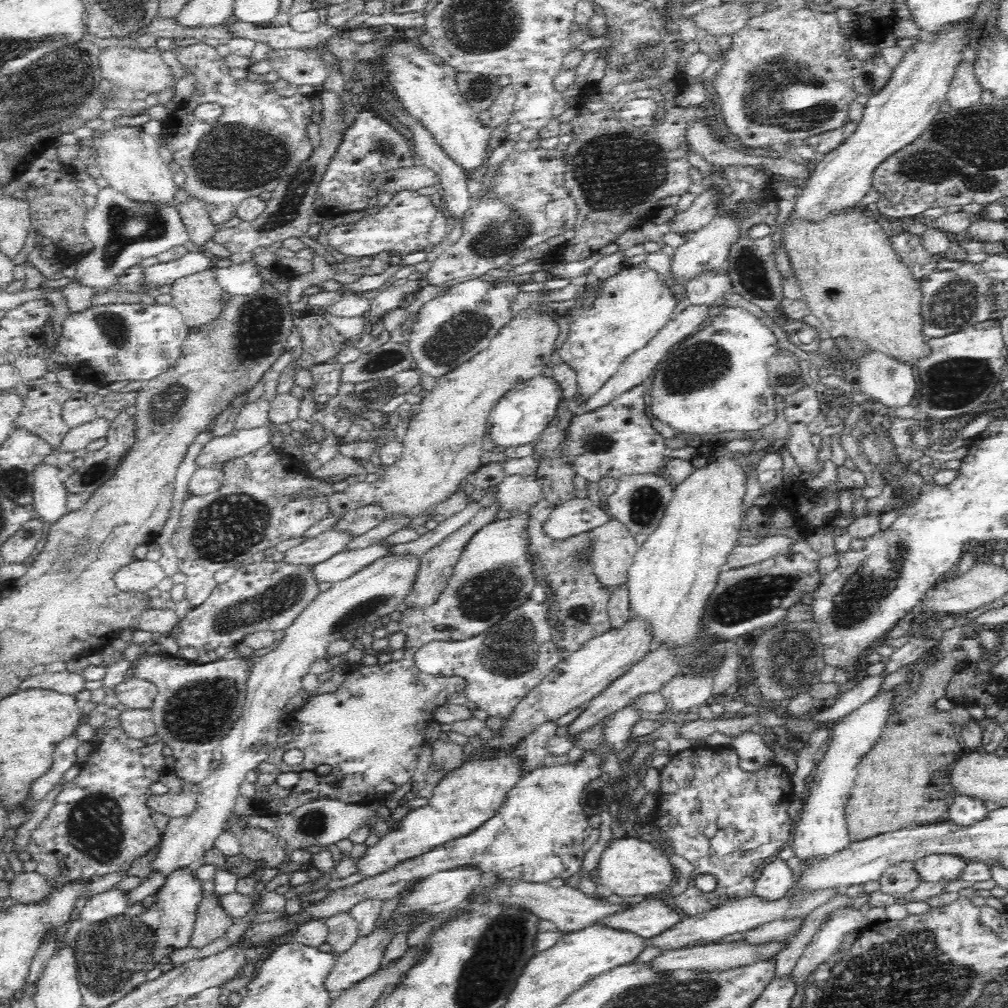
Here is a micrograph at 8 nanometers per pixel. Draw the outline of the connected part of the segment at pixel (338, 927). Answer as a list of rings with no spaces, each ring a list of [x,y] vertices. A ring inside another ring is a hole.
[[[345,912],[326,919],[325,923],[329,930],[325,948],[335,958],[344,954],[360,936],[357,920]]]

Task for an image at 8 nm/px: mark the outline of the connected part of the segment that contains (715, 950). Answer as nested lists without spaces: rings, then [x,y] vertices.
[[[739,941],[694,944],[674,950],[666,950],[652,960],[658,970],[673,971],[692,969],[705,971],[728,970],[738,965],[751,963],[758,958],[768,958],[776,951],[780,952],[784,946],[772,942],[770,945],[756,948],[743,945]]]

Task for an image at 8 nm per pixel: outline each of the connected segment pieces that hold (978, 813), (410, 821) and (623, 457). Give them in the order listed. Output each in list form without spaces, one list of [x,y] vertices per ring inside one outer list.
[[[964,794],[950,796],[949,821],[960,826],[972,826],[975,822],[986,818],[988,808],[985,800]]]
[[[520,742],[512,755],[505,755],[498,759],[492,759],[491,757],[488,761],[471,761],[462,764],[462,766],[456,768],[456,770],[452,770],[448,774],[444,774],[444,777],[434,787],[428,804],[409,811],[408,816],[400,822],[397,830],[386,834],[384,838],[376,842],[375,846],[366,848],[366,852],[356,860],[355,867],[358,870],[358,874],[362,874],[364,879],[378,876],[378,874],[394,868],[396,864],[420,856],[436,848],[436,846],[442,846],[446,842],[470,836],[474,830],[478,830],[482,824],[496,814],[499,806],[502,806],[502,801],[506,798],[506,793],[511,788],[514,788],[517,780],[522,777],[522,771],[520,771],[522,751],[523,742]]]
[[[640,384],[604,406],[572,417],[566,430],[566,438],[559,444],[557,458],[589,483],[604,477],[618,478],[625,474],[663,474],[666,464],[663,458],[666,456],[698,461],[697,448],[690,447],[689,444],[683,448],[668,448],[666,438],[658,434],[658,430],[654,430],[652,420],[646,414],[646,389],[647,385]]]

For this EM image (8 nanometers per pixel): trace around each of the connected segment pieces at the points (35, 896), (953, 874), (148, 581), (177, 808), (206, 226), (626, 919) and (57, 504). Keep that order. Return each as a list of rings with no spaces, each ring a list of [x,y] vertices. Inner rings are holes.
[[[36,871],[20,872],[15,874],[14,878],[8,882],[9,896],[17,903],[38,902],[43,899],[53,886],[48,884],[48,881]]]
[[[929,854],[914,862],[922,881],[936,882],[942,879],[958,879],[967,862],[964,857],[954,854]]]
[[[136,559],[114,574],[114,582],[122,592],[147,593],[156,588],[166,574],[158,561]]]
[[[190,791],[169,792],[161,795],[150,795],[145,802],[151,813],[159,812],[169,817],[190,814],[195,807],[195,794]]]
[[[188,199],[177,204],[179,214],[186,226],[190,242],[194,246],[204,247],[208,240],[212,240],[216,231],[216,224],[210,221],[210,214],[206,211],[208,206],[196,199]]]
[[[645,898],[631,910],[604,918],[598,923],[616,929],[634,931],[650,939],[674,928],[682,918],[684,914],[672,908],[668,902],[656,898]]]
[[[38,464],[33,473],[35,480],[31,505],[41,521],[54,524],[62,516],[69,514],[66,506],[69,492],[63,483],[62,470]]]

